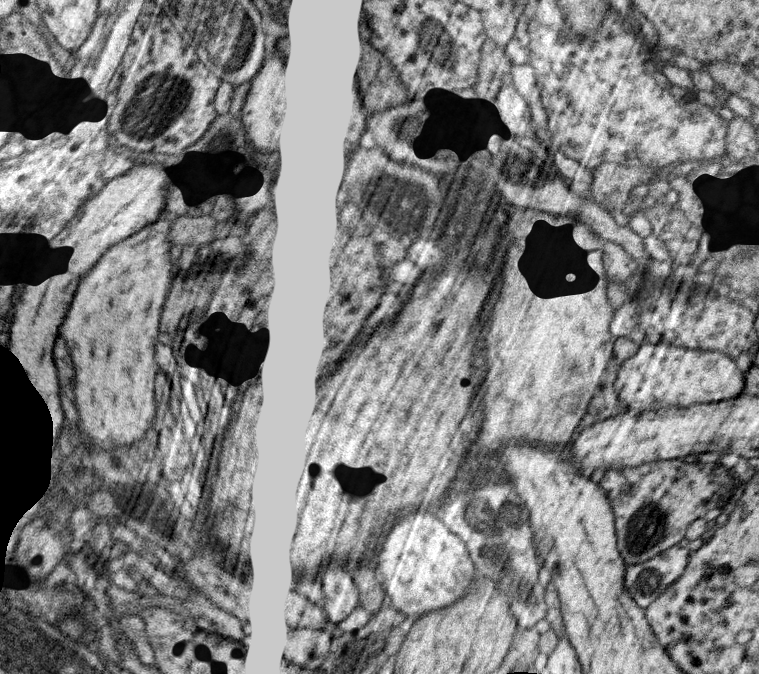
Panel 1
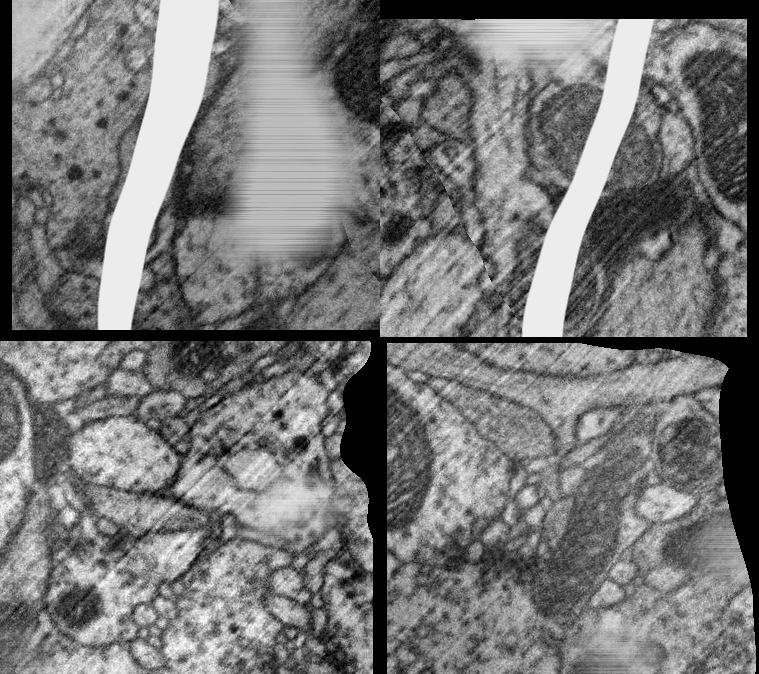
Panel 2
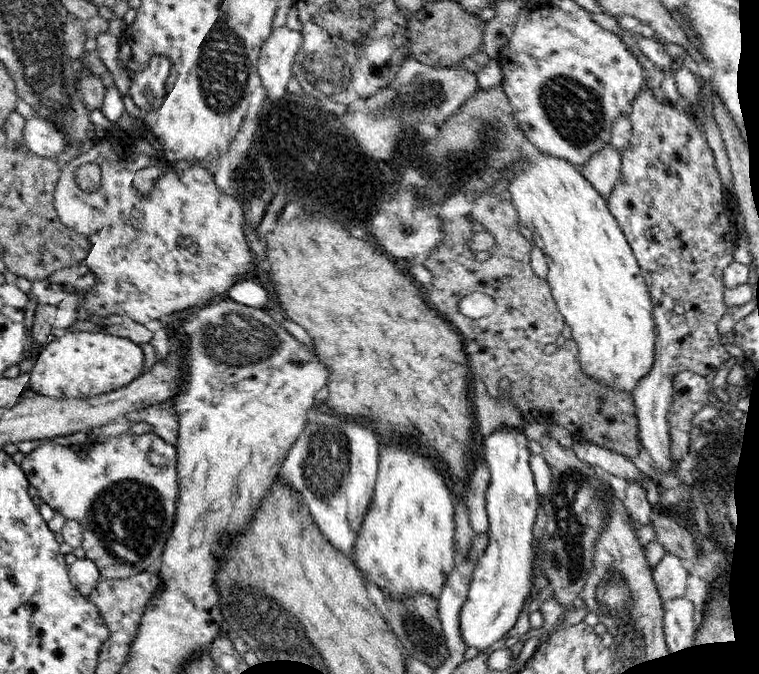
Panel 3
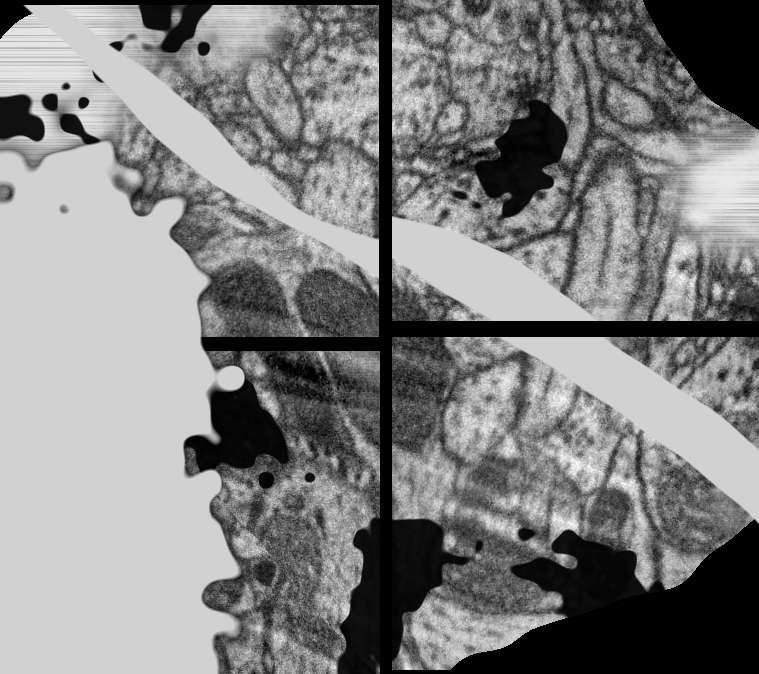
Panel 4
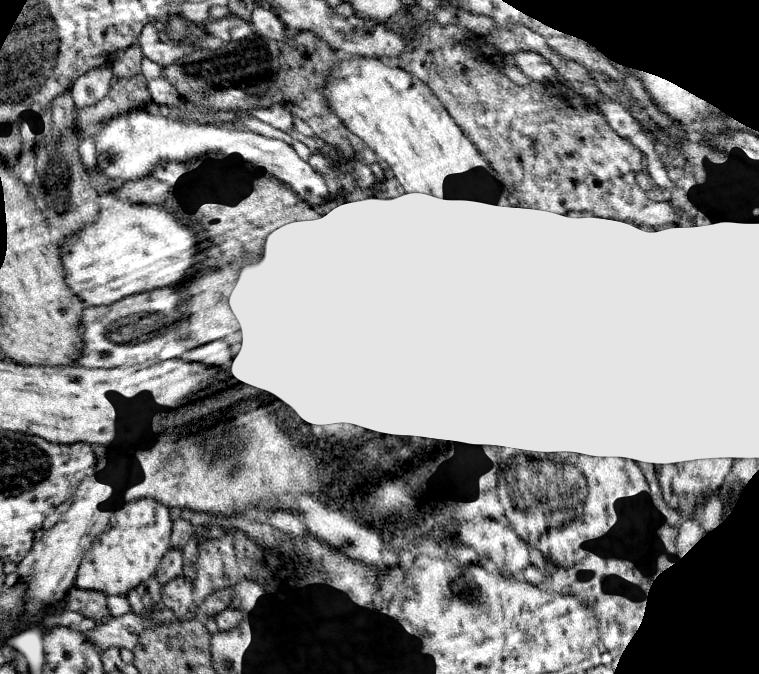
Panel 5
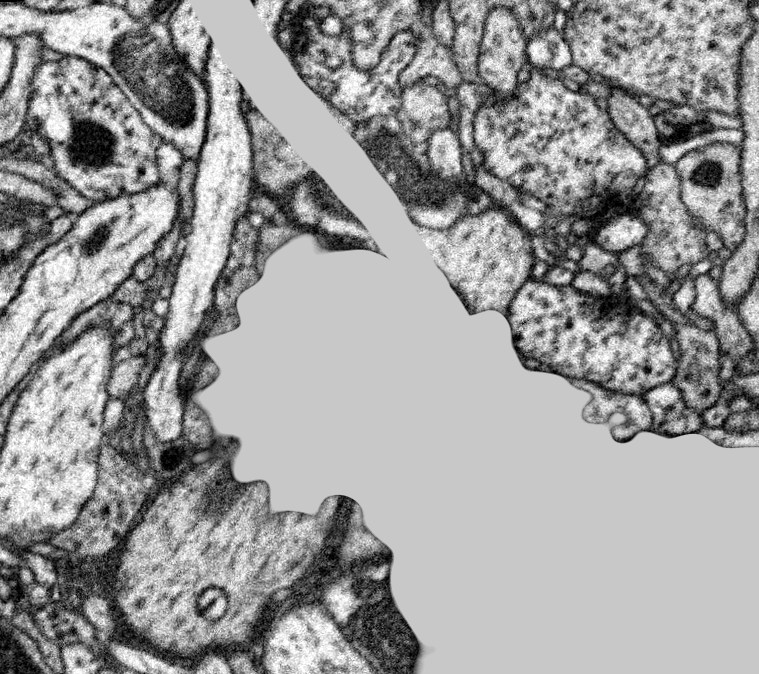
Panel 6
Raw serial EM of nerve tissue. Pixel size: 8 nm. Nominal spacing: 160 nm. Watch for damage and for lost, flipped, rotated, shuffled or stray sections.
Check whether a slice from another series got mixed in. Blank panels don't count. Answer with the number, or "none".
none

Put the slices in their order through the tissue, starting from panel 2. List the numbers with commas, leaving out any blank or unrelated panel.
2, 3, 5, 1, 6, 4

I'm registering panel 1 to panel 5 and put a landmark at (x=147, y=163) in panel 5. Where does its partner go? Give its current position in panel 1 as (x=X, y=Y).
(x=330, y=570)

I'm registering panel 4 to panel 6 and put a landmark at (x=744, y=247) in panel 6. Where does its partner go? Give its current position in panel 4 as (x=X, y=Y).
(x=549, y=32)

